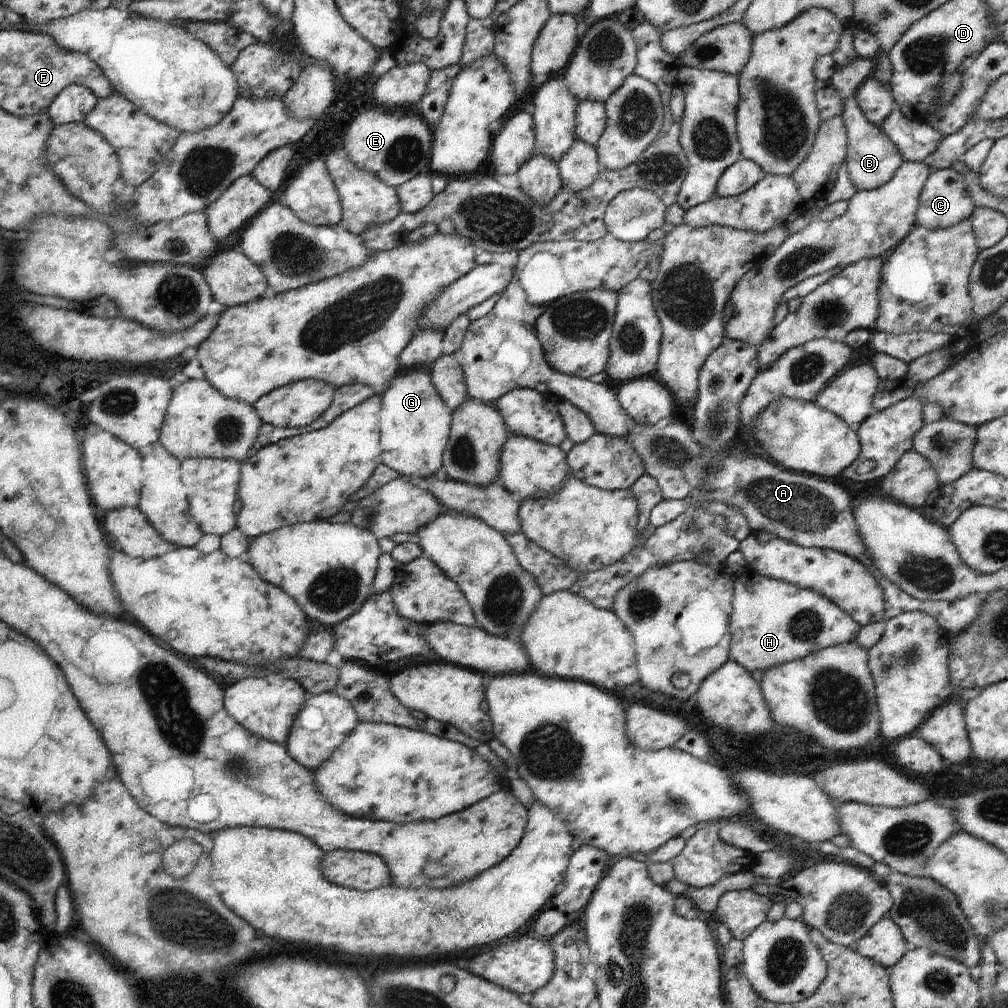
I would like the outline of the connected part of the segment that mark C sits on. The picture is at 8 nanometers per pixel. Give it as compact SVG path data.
M950 168L936 170L928 175L924 188L919 194L919 203L916 212L916 226L929 228L930 230L945 229L960 224L972 214L976 204L972 202L964 178L958 171Z

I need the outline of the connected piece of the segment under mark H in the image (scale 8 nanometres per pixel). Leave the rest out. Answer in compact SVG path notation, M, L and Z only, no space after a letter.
M752 569L735 571L734 579L729 655L730 660L748 672L766 672L768 668L804 658L807 654L855 641L860 632L860 624L848 613L812 589L774 580Z

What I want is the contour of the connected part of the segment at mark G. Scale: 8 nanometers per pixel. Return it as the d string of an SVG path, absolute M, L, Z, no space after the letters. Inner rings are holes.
M401 368L398 372L389 380L389 387L380 394L380 446L382 448L380 460L405 479L430 478L443 466L442 453L448 444L452 412L432 384L430 374L422 370L401 370Z

